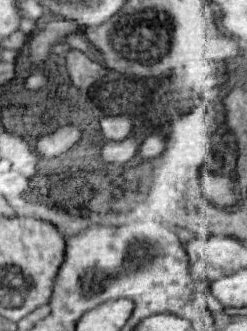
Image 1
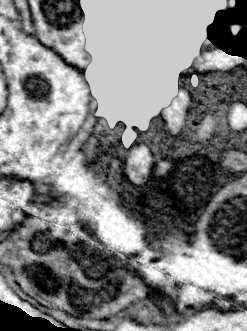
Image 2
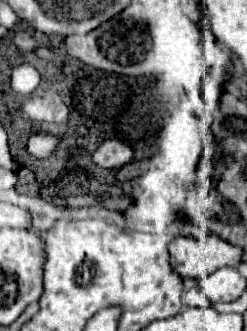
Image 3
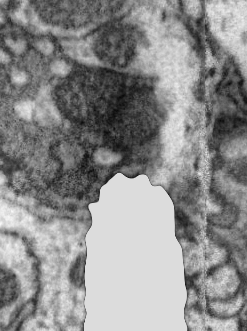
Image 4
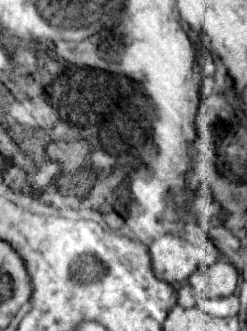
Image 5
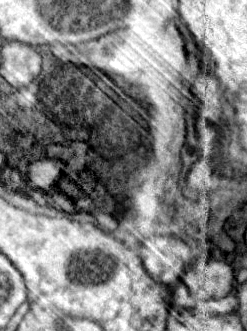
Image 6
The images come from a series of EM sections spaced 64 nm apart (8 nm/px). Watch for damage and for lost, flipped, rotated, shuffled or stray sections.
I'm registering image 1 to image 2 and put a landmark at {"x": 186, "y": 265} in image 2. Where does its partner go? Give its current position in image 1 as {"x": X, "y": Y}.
{"x": 188, "y": 67}

